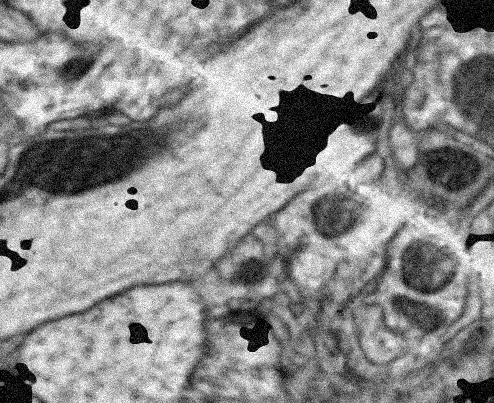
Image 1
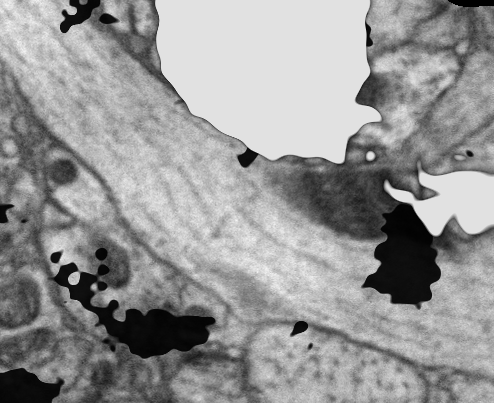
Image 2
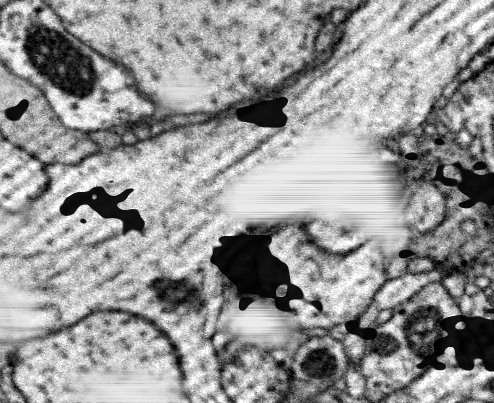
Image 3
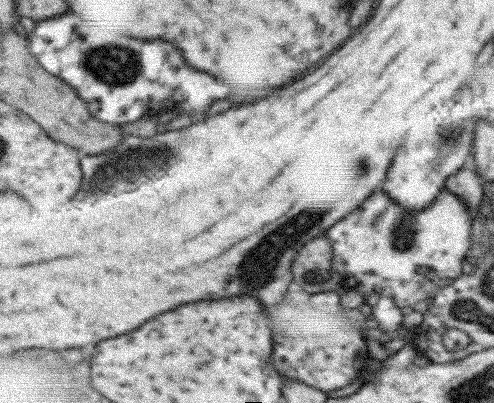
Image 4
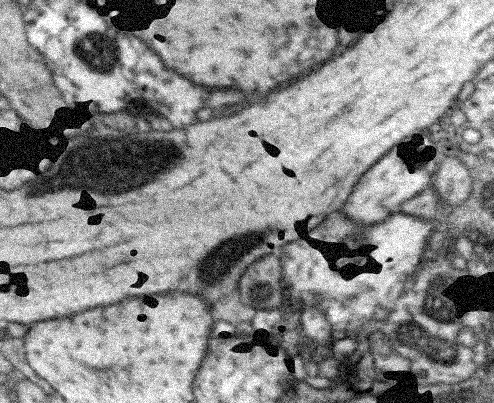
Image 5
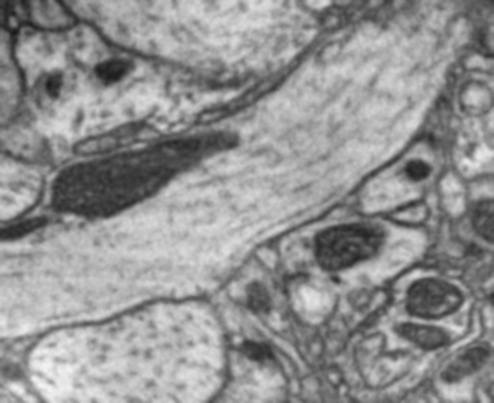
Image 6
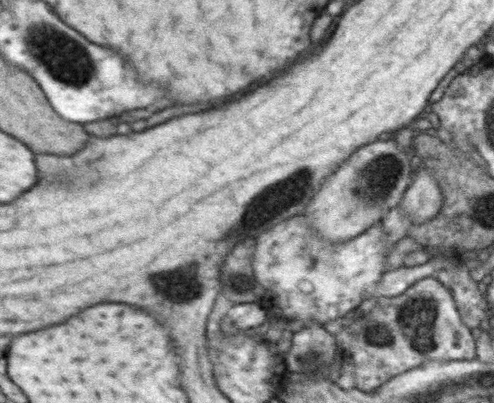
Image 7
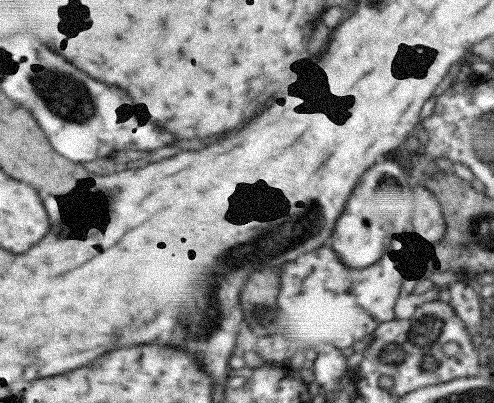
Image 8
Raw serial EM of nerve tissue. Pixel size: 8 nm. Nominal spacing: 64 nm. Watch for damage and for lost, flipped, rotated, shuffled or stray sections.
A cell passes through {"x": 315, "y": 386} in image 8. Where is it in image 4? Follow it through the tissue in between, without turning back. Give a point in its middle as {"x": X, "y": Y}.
{"x": 388, "y": 314}

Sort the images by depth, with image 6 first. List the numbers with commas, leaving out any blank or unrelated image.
6, 1, 2, 5, 4, 8, 7, 3

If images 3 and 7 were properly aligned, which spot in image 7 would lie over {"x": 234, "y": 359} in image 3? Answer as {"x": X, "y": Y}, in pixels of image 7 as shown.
{"x": 227, "y": 351}

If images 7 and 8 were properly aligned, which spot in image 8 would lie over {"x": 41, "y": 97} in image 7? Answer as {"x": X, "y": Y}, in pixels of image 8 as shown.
{"x": 40, "y": 136}

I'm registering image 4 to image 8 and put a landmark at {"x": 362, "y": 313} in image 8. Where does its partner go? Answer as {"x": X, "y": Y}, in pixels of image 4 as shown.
{"x": 422, "y": 271}

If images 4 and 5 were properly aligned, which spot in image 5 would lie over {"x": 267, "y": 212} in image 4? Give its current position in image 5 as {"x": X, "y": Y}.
{"x": 231, "y": 219}

